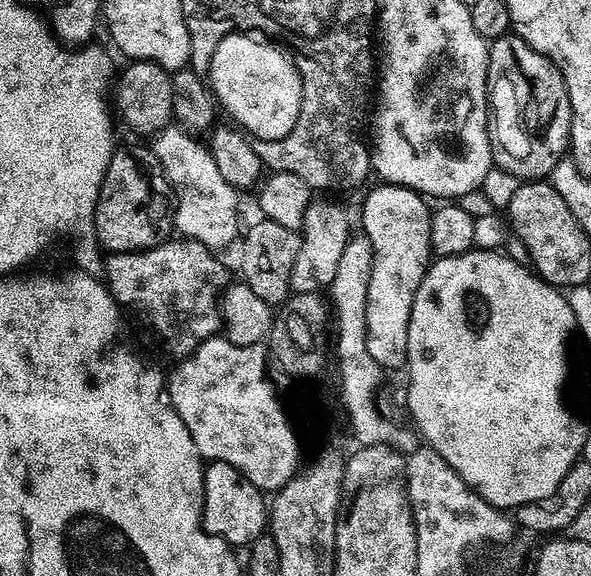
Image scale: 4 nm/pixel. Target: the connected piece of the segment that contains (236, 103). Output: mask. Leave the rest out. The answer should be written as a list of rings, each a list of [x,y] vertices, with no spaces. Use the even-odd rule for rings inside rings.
[[[246,32],[228,34],[216,46],[210,60],[208,84],[217,103],[230,112],[251,137],[264,140],[280,140],[289,134],[297,123],[298,112],[301,110],[301,76],[295,66],[295,61],[277,45],[264,41],[260,42]]]

